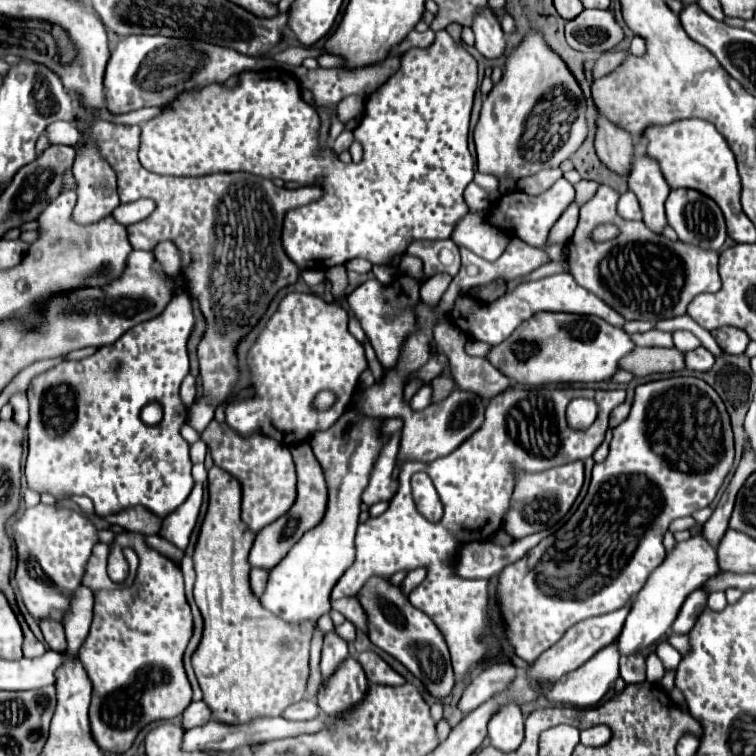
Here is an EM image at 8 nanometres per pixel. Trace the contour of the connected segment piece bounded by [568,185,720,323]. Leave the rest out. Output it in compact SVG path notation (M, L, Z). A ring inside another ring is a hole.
M600 185L596 195L582 205L578 227L568 243L570 247L570 273L574 279L594 291L610 303L628 321L660 321L686 313L688 303L698 293L716 293L720 289L718 277L718 251L702 249L684 241L670 241L668 237L654 233L644 221L628 221L616 213L618 191L608 185ZM598 223L614 223L620 227L616 239L594 243L590 241L590 231Z

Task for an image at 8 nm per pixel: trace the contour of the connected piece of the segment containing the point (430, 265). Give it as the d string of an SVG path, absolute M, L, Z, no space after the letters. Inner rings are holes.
M452 239L442 241L412 241L406 249L406 255L420 257L424 267L424 275L432 277L436 273L450 273L452 277L460 269L460 251ZM445 264L450 264L446 267Z

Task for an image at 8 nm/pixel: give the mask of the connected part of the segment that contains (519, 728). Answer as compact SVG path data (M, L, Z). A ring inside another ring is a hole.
M510 705L498 711L488 723L490 745L502 753L516 751L524 739L524 717L520 705Z

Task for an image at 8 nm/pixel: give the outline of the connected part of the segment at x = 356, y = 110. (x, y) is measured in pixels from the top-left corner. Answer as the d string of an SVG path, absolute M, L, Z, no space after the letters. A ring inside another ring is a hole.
M348 95L344 97L340 103L338 103L338 117L342 123L346 123L348 119L352 117L360 117L362 115L362 109L364 109L364 97L360 95Z

